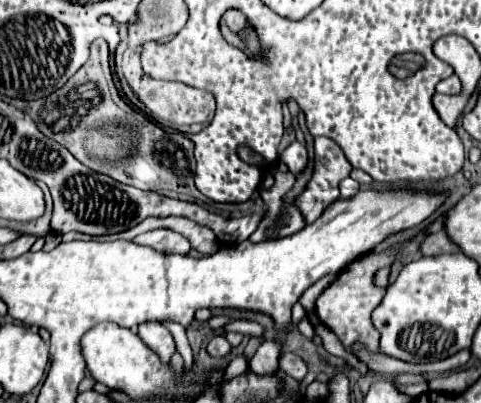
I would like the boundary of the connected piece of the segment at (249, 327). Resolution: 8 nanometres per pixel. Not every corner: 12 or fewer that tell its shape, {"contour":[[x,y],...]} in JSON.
{"contour":[[241,320],[223,327],[225,334],[230,331],[257,337],[264,333],[258,323]]}

